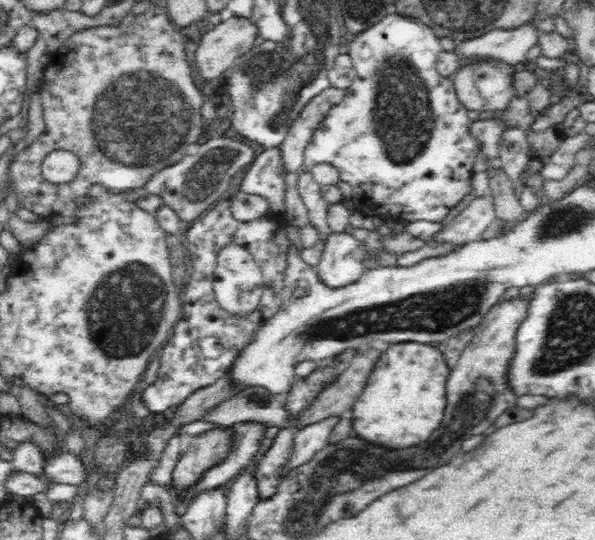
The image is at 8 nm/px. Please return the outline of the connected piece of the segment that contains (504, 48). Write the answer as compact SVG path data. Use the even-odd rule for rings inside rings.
M527 20L514 28L494 28L480 37L460 42L453 54L462 63L475 57L492 57L519 66L527 61L527 52L538 46L540 36L537 24Z

